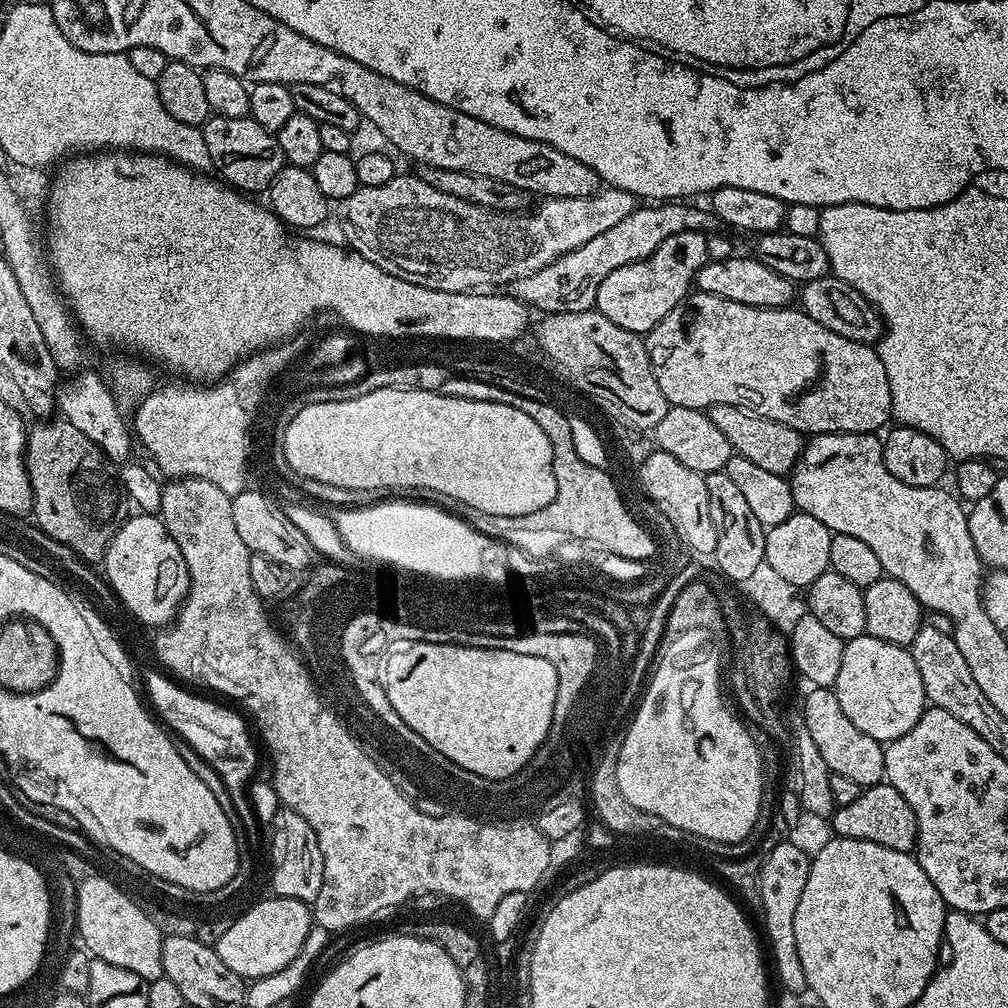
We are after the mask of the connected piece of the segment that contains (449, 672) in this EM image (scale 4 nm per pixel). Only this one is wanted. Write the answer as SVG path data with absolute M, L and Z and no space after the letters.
M415 643L388 657L384 688L406 726L480 780L506 780L526 767L550 730L558 671L544 658L458 644Z

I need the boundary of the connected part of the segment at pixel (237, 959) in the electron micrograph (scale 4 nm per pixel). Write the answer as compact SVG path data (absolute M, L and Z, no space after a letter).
M277 900L276 903L260 904L252 913L243 914L234 922L222 938L214 945L218 958L234 970L234 974L243 976L251 982L258 978L266 978L270 974L278 974L294 958L298 958L298 950L306 942L310 930L314 926L312 914L302 914L298 906L293 906L291 900Z

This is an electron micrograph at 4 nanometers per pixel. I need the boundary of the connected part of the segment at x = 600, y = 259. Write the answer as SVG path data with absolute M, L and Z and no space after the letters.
M652 202L647 206L637 206L633 212L626 214L626 218L622 218L622 222L598 234L598 238L590 238L586 246L578 246L578 250L570 250L554 262L542 266L542 270L534 270L534 274L518 278L510 285L511 295L527 304L529 309L536 311L537 308L540 314L593 311L598 286L602 286L602 278L606 278L606 274L618 270L618 266L630 266L654 254L654 250L658 250L670 234L682 234L682 230L708 230L714 223L712 212L691 208L688 204L691 203Z

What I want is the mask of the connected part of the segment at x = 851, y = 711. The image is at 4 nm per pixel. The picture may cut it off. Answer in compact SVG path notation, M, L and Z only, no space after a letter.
M867 634L845 643L834 691L846 718L862 734L870 734L870 738L881 742L902 738L926 707L922 678L918 666L914 666L911 651Z

